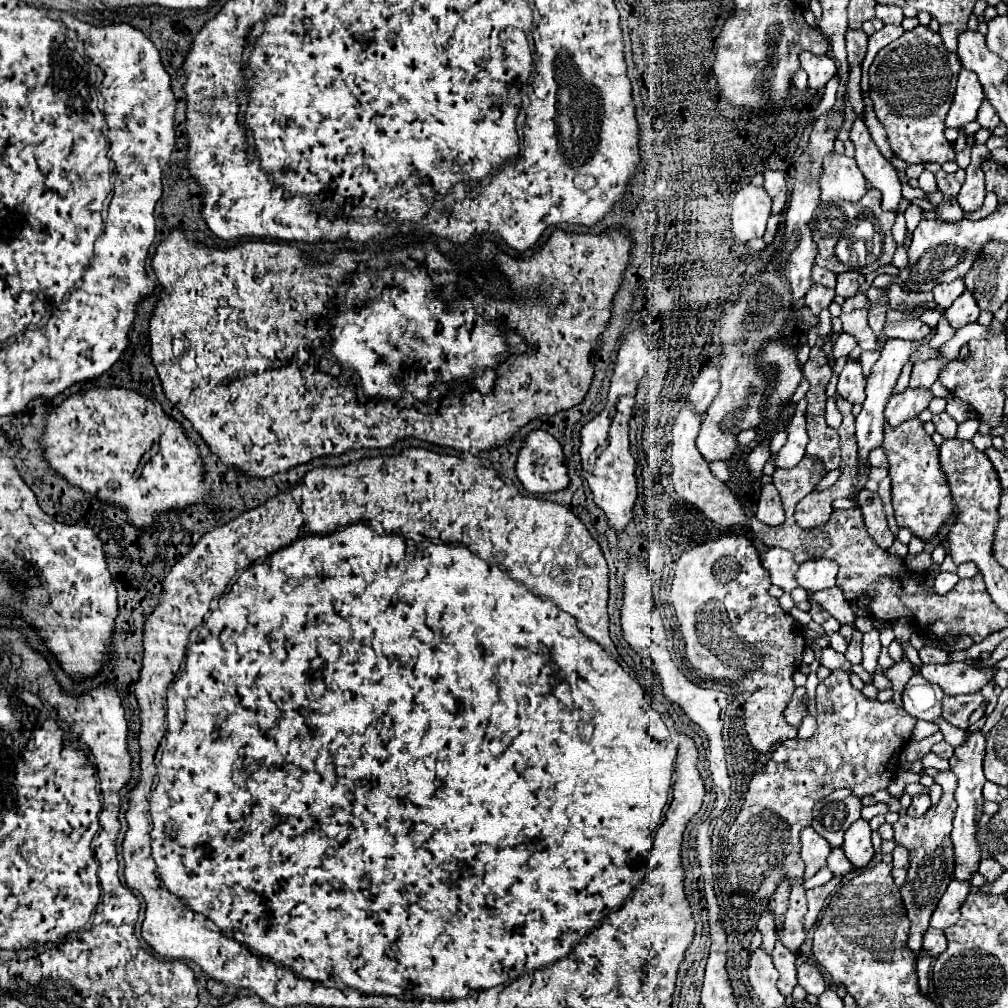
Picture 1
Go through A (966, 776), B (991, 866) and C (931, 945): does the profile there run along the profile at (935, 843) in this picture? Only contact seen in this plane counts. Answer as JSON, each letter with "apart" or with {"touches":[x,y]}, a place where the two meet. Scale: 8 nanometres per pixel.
{"A":{"touches":[952,821]},"B":"apart","C":{"touches":[922,940]}}

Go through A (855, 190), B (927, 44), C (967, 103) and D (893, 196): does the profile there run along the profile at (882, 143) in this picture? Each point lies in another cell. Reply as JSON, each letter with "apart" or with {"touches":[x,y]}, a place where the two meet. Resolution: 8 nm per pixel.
{"A":"apart","B":{"touches":[881,124]},"C":"apart","D":{"touches":[875,143]}}

